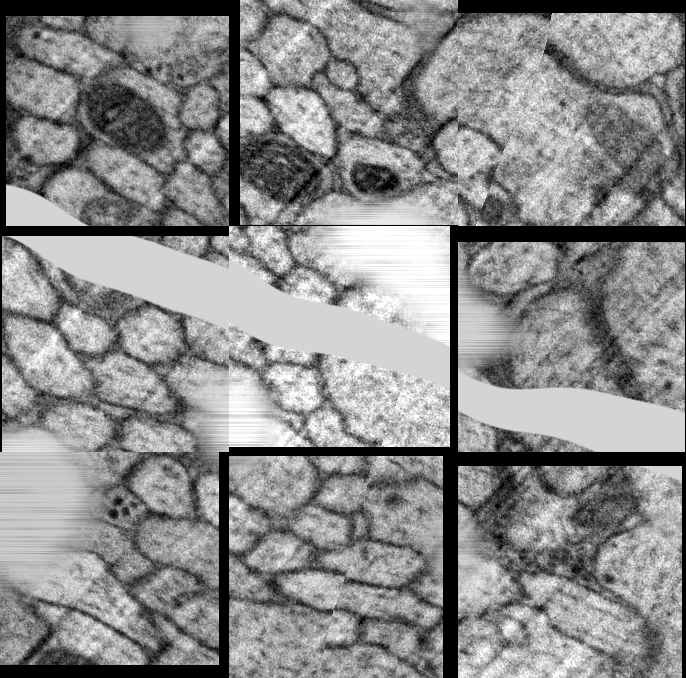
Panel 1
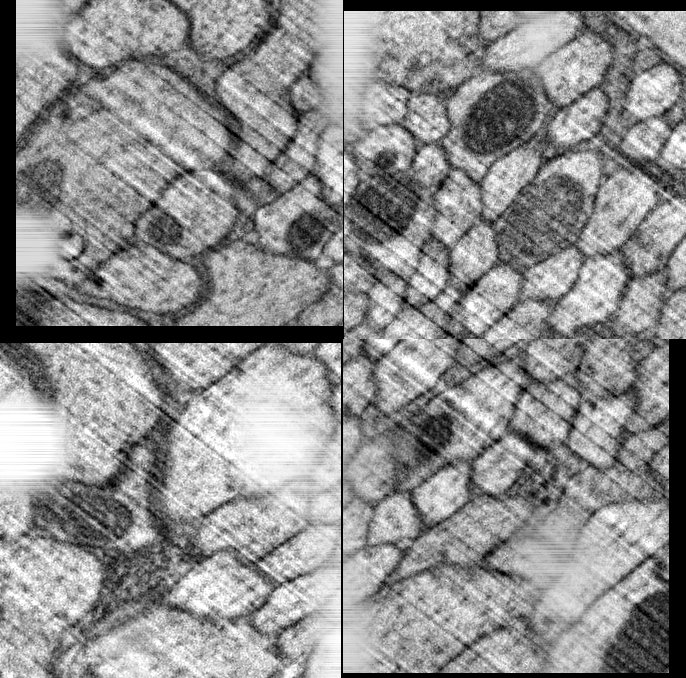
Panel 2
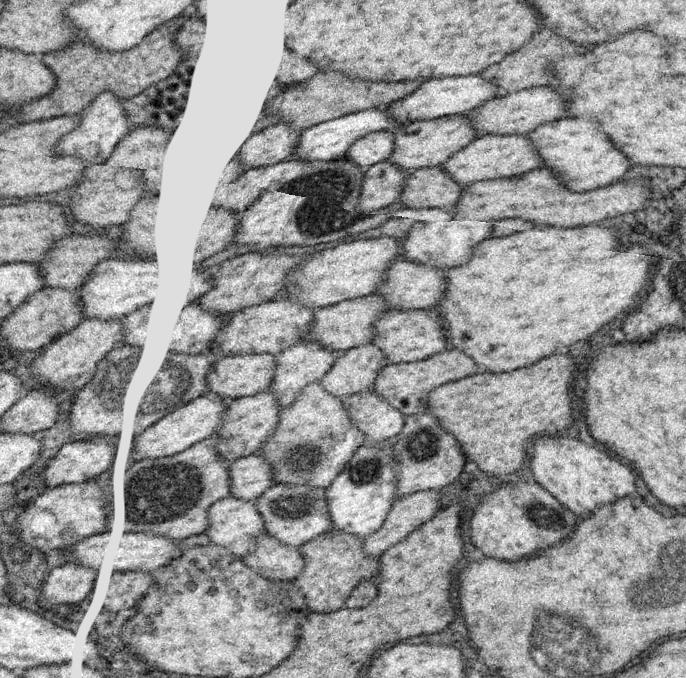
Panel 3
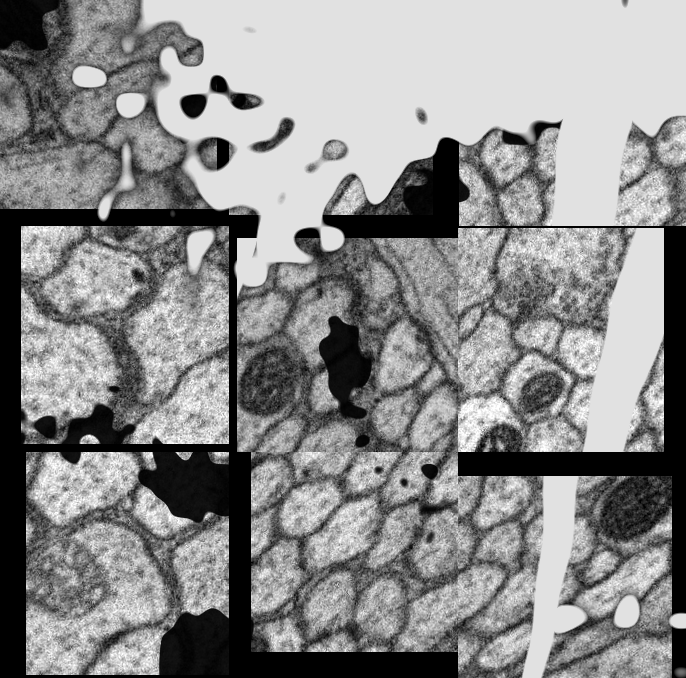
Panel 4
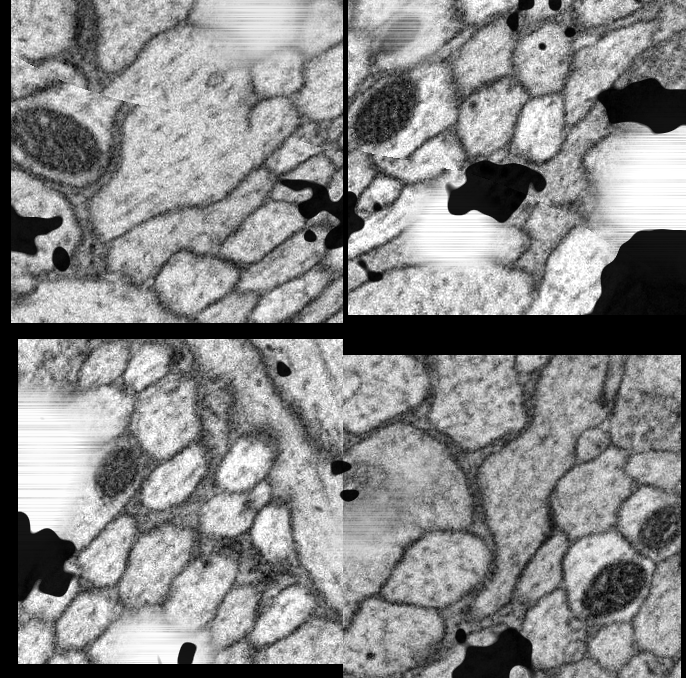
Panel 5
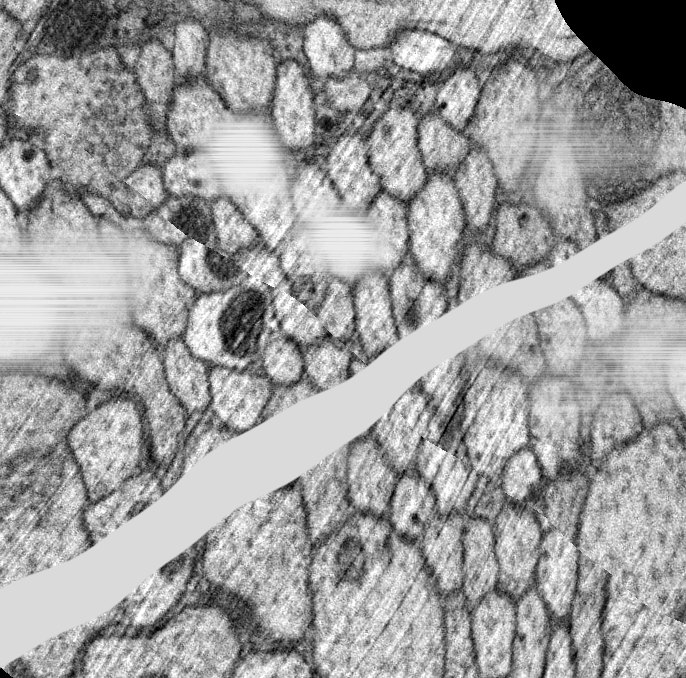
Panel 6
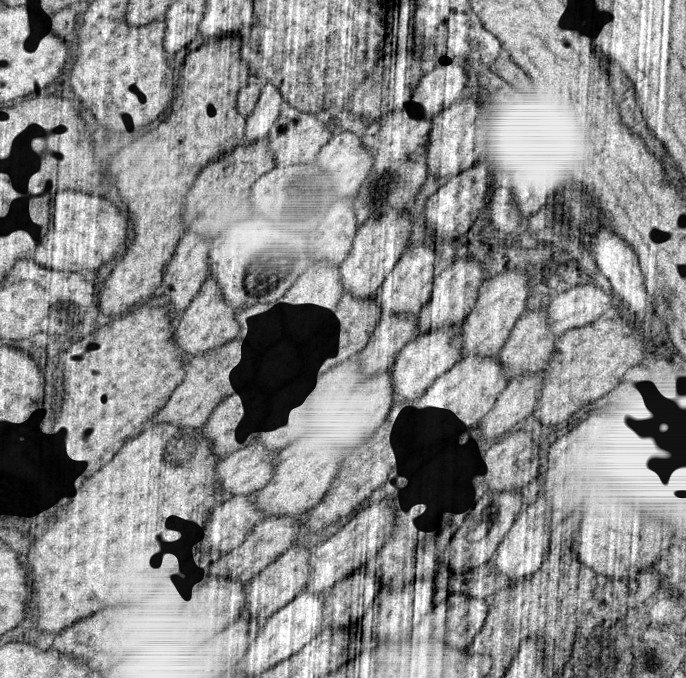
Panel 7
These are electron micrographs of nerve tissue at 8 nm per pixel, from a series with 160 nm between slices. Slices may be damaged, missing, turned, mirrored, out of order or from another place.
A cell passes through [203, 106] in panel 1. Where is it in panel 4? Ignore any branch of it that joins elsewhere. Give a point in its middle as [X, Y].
[582, 349]

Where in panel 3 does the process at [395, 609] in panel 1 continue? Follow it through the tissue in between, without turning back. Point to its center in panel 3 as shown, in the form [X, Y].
[516, 113]

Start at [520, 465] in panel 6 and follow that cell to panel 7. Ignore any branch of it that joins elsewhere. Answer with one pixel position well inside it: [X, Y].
[351, 599]

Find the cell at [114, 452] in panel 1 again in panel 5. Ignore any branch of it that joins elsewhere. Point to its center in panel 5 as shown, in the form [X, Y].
[487, 118]

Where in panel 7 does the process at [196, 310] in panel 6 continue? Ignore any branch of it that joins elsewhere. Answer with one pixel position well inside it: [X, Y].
[256, 262]

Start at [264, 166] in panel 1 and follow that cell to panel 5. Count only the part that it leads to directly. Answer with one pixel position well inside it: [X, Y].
[660, 628]

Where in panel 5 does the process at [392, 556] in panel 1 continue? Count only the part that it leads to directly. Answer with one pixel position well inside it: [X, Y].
[265, 230]

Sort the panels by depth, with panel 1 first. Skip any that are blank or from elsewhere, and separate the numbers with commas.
1, 2, 3, 4, 5, 6, 7

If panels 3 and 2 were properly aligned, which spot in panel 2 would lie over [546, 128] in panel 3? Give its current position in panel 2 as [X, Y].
[232, 615]

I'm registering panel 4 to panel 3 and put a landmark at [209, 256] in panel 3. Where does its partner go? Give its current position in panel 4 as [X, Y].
[337, 564]

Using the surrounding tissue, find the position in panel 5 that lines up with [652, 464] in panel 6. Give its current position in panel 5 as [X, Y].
[471, 308]

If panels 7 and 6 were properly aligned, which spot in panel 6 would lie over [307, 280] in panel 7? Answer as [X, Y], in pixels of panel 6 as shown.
[282, 320]

